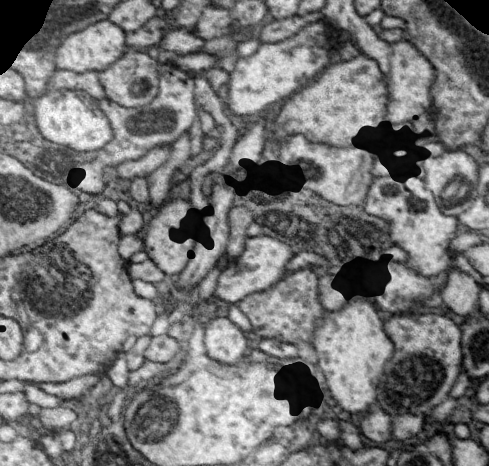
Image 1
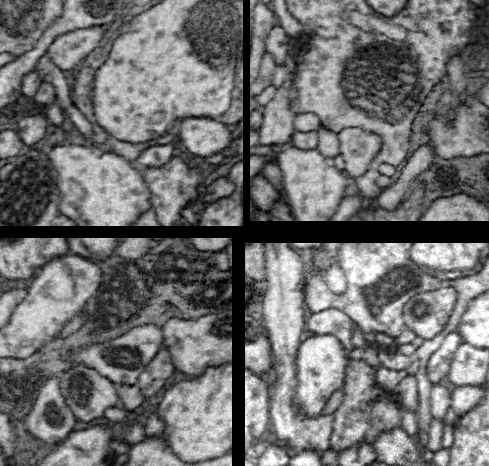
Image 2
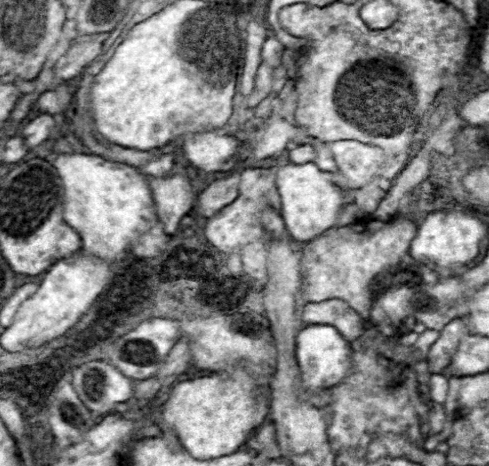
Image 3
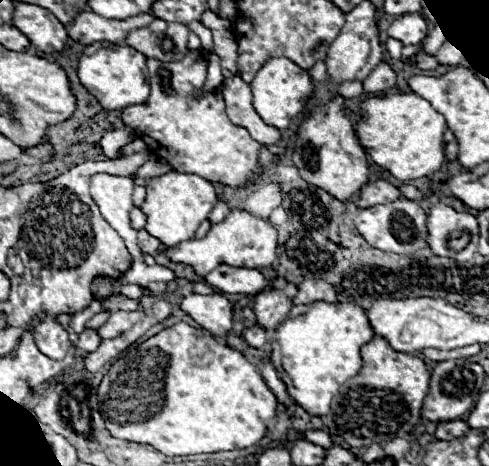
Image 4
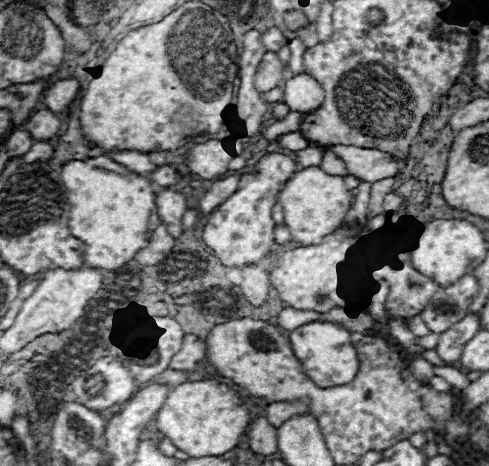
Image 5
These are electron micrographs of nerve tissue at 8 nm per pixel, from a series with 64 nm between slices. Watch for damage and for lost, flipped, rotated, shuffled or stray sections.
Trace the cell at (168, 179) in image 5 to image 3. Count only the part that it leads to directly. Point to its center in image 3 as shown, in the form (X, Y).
(161, 167)

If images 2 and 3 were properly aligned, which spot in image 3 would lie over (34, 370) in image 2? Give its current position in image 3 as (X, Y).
(47, 365)

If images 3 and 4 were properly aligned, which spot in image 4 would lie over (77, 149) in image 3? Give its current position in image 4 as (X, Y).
(298, 413)

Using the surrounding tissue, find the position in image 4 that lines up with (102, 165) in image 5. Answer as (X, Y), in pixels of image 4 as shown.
(292, 383)

